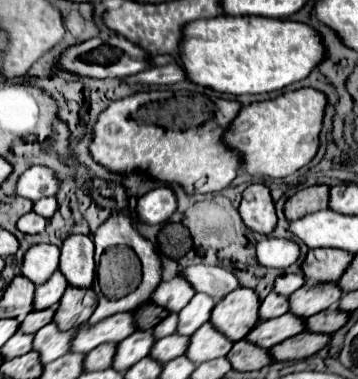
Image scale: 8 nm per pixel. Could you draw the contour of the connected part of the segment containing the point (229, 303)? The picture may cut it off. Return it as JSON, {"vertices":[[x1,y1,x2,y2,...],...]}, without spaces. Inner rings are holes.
{"vertices":[[239,288,217,300,209,322,231,342,237,342,257,324,257,308,259,296,249,288]]}

